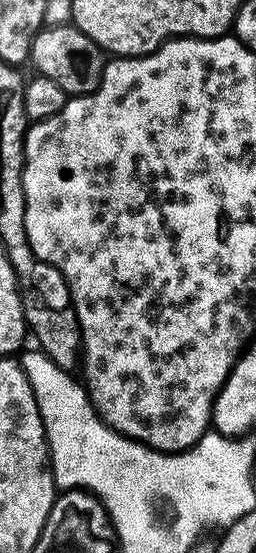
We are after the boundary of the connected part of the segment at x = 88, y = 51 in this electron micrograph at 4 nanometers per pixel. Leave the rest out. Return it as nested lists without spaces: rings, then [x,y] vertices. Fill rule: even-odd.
[[[75,24],[45,25],[32,41],[30,66],[36,69],[33,71],[39,77],[54,80],[54,84],[58,84],[58,88],[62,88],[68,96],[93,94],[100,86],[105,65],[105,51]]]

